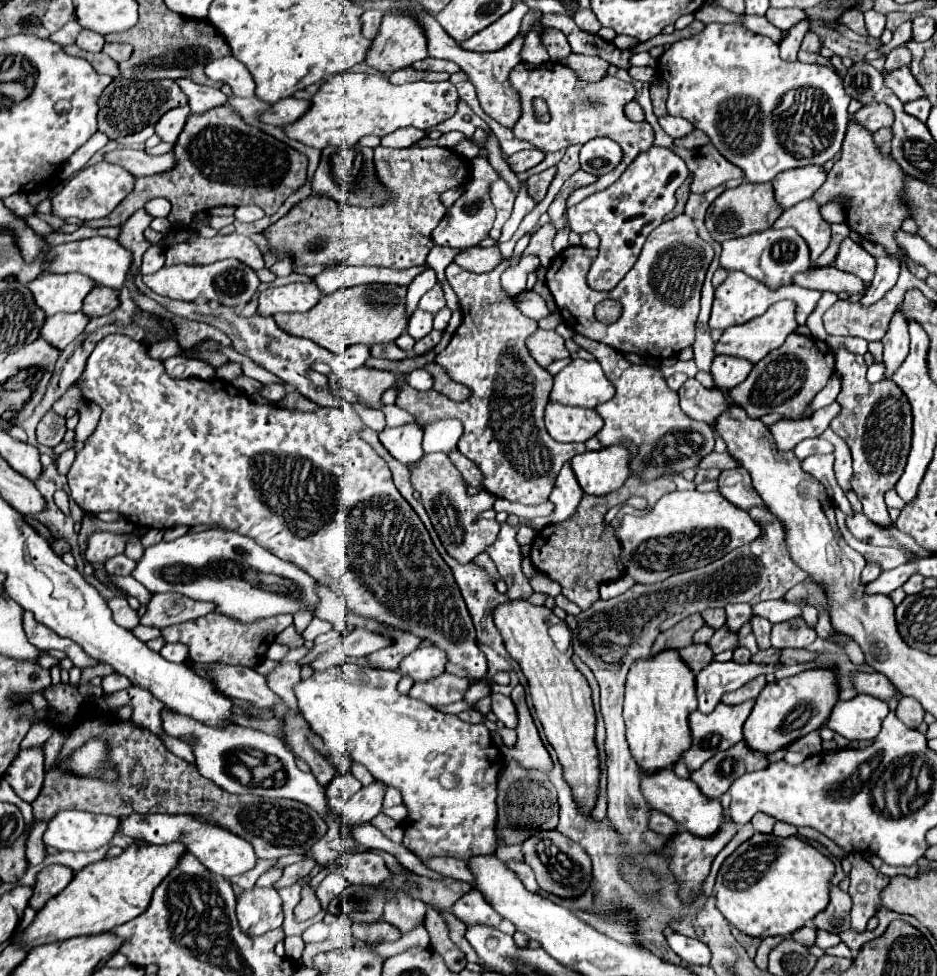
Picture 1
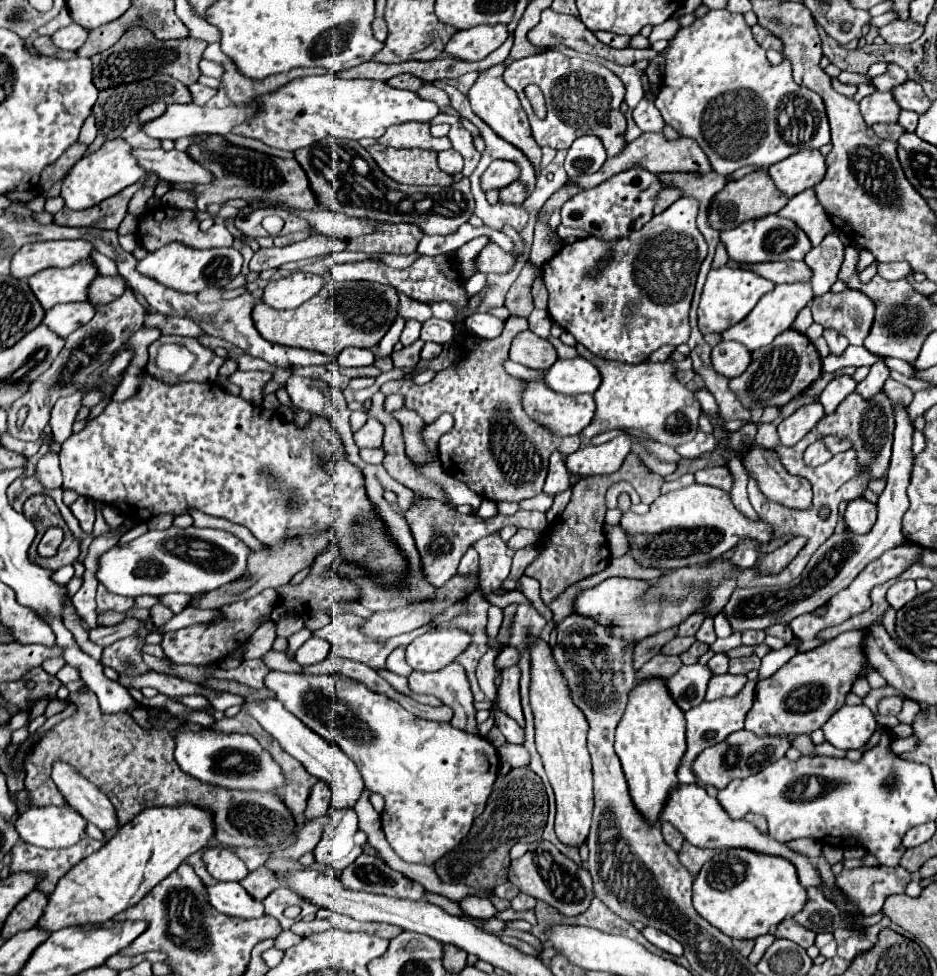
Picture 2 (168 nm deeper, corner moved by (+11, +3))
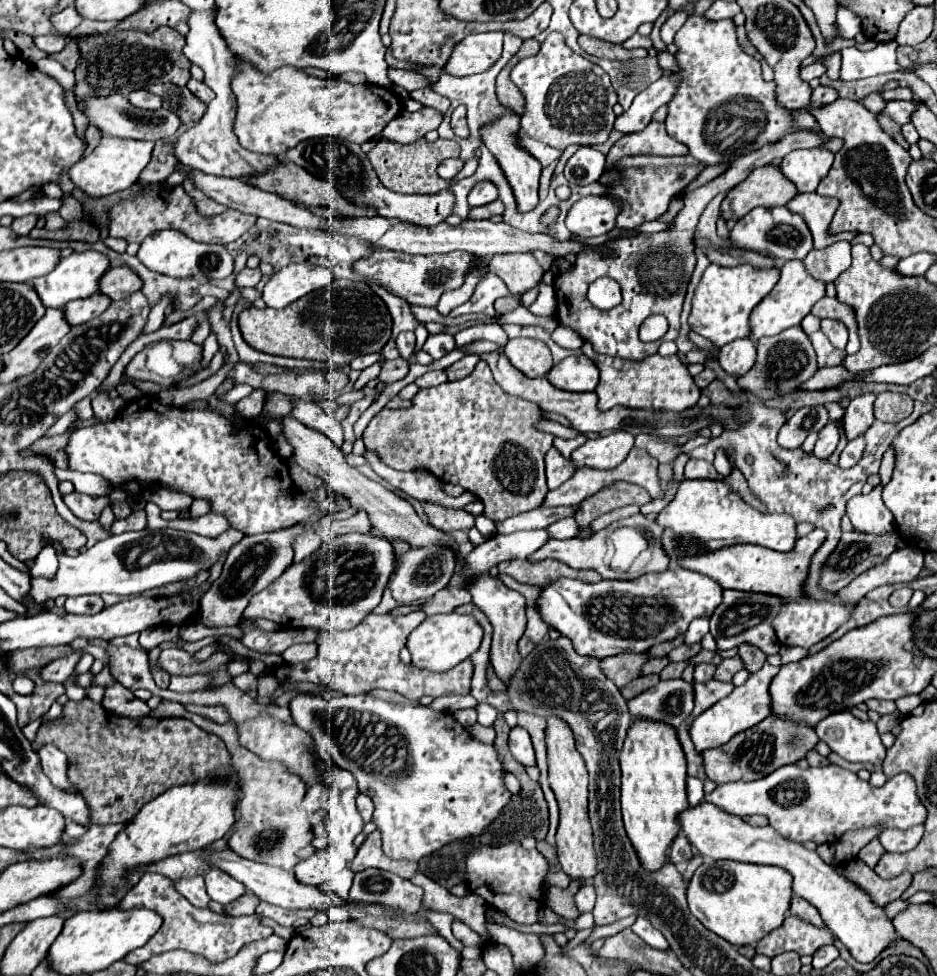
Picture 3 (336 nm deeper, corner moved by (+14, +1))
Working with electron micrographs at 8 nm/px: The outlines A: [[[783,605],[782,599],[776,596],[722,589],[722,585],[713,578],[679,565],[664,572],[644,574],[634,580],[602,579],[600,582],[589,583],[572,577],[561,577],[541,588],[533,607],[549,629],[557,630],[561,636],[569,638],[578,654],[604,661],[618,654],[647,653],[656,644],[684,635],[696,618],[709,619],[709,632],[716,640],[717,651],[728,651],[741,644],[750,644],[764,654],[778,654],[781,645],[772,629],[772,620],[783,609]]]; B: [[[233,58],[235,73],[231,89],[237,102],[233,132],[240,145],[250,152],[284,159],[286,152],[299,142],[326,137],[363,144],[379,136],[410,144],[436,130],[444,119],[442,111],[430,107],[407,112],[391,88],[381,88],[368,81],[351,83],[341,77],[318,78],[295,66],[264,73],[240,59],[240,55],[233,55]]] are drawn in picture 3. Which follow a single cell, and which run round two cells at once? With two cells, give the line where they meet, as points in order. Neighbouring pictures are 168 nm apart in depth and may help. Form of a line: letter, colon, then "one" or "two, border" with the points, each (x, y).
A: two, border (723, 589), (721, 602), (709, 619)
B: two, border (402, 108), (398, 115), (381, 130), (379, 136)

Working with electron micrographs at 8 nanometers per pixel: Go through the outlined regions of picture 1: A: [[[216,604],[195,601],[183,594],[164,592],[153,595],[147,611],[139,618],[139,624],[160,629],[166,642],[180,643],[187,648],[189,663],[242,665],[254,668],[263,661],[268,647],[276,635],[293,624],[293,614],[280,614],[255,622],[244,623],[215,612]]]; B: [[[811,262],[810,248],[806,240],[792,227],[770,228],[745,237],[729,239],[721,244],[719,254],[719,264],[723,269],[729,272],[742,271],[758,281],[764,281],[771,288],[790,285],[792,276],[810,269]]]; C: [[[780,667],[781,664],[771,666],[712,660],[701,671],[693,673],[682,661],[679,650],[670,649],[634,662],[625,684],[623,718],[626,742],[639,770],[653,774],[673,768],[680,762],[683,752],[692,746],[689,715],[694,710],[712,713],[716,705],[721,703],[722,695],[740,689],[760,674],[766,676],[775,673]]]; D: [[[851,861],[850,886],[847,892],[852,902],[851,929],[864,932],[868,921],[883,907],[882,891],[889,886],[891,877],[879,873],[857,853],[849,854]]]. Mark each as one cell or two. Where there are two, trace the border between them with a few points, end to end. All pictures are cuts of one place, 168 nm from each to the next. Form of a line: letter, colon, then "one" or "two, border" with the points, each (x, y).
A: two, border (214, 612), (209, 612), (186, 622), (165, 626), (161, 630)
B: one
C: two, border (695, 673), (694, 694), (697, 709)
D: one

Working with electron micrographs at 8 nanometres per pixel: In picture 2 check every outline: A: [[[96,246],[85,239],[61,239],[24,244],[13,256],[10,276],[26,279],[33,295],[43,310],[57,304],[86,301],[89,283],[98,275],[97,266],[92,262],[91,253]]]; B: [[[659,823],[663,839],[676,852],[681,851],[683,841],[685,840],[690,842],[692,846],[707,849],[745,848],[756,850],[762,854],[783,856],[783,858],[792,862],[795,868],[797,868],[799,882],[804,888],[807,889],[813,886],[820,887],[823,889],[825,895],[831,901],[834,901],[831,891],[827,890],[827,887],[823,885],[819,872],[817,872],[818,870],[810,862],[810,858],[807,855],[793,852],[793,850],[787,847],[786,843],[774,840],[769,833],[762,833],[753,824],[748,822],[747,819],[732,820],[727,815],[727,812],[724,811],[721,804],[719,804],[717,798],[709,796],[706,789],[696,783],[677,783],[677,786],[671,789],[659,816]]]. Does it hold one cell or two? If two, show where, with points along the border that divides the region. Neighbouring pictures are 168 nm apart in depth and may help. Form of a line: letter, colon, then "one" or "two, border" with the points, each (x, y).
A: two, border (91, 261), (78, 261), (65, 267), (47, 267), (35, 272), (26, 279)
B: two, border (659, 821), (668, 821), (684, 839)

